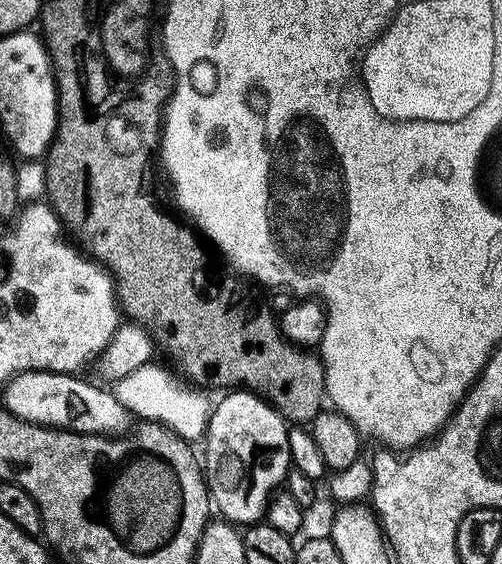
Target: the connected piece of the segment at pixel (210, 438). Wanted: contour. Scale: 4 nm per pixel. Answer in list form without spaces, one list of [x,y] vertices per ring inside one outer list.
[[[228,390],[223,393],[224,396],[220,401],[215,401],[214,407],[211,409],[211,416],[208,419],[207,433],[202,440],[202,446],[204,446],[204,460],[202,456],[202,468],[206,473],[206,483],[210,493],[211,503],[214,505],[221,517],[224,520],[235,526],[251,526],[257,522],[265,519],[268,502],[272,499],[274,493],[285,483],[287,478],[288,469],[292,465],[292,455],[290,454],[290,442],[288,441],[288,429],[290,427],[287,420],[280,415],[277,408],[273,408],[267,400],[263,400],[261,396],[256,395],[254,392],[247,390]]]

